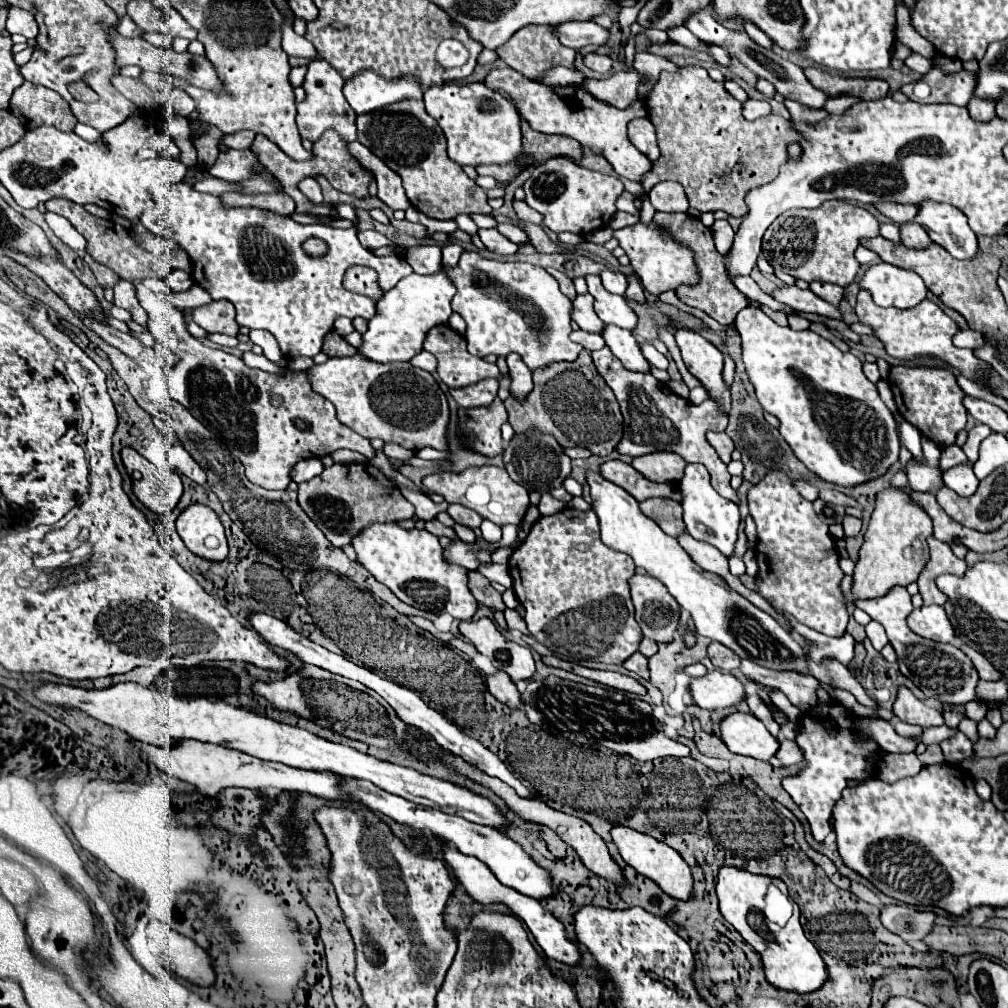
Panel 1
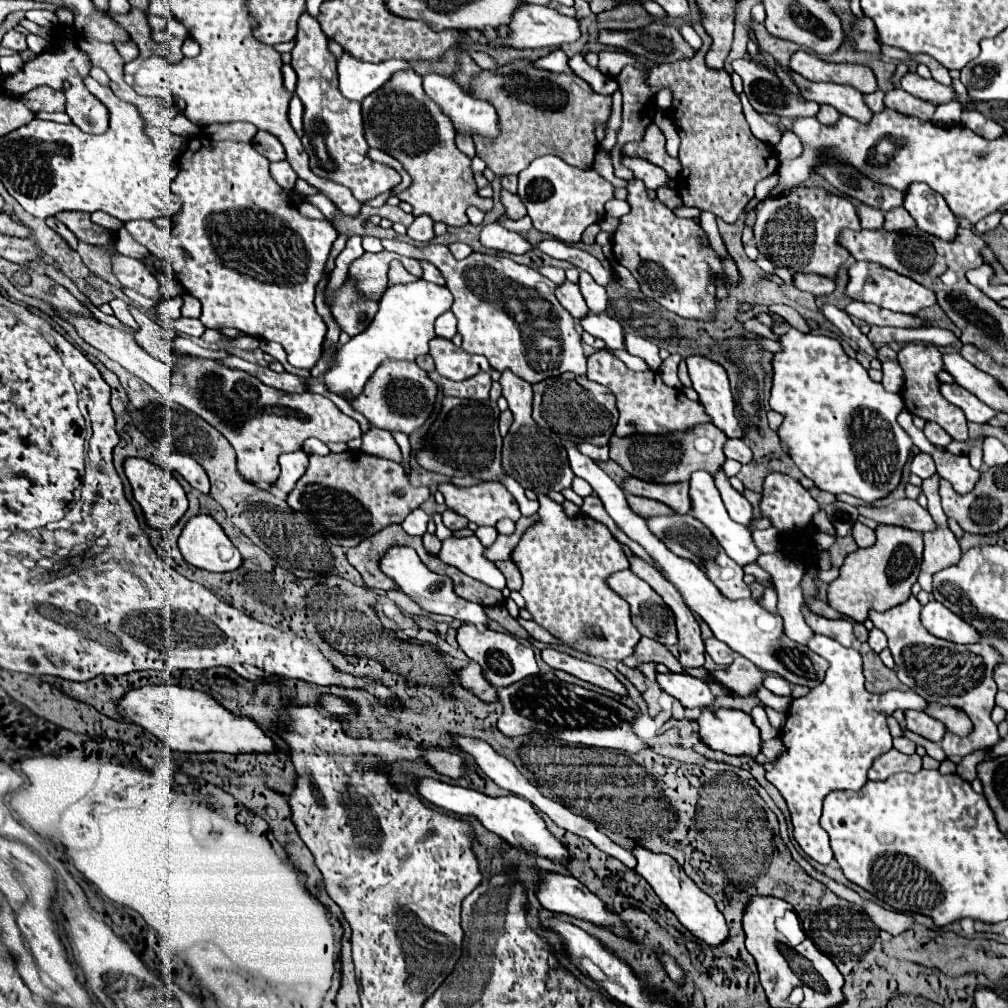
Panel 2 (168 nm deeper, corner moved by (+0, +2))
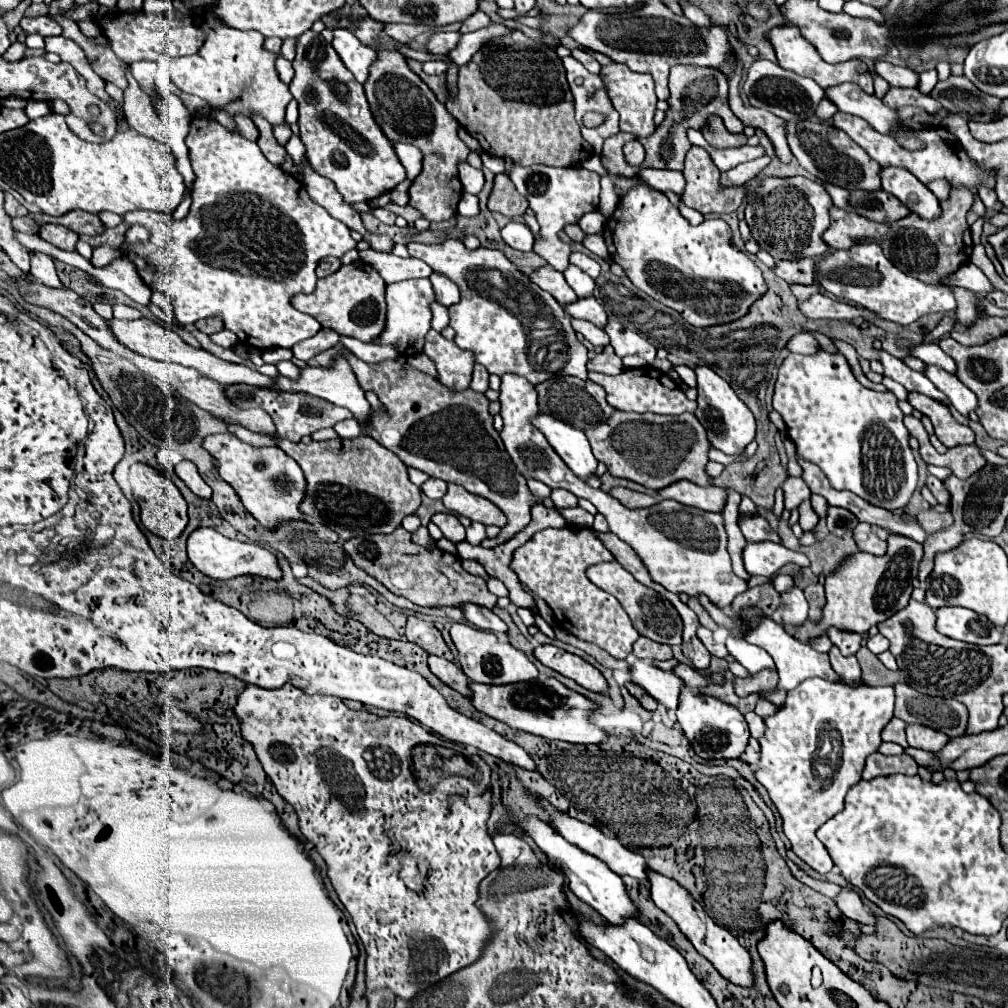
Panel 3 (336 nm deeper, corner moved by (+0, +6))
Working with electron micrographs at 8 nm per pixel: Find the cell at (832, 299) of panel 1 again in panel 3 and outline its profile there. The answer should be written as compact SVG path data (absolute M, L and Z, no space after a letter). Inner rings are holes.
M811 258L805 260L779 260L773 272L783 278L787 284L813 284L813 266Z

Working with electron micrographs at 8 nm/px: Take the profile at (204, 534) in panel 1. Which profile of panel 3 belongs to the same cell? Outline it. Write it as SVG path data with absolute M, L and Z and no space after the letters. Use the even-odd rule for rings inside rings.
M197 528L187 540L187 554L189 554L189 560L197 566L197 570L213 580L229 580L237 576L259 576L259 578L269 578L269 580L283 578L275 552L257 544L225 538L213 528Z

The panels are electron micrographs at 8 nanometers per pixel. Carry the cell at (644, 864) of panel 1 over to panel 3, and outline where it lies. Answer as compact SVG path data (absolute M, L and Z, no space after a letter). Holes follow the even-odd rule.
M649 870L649 882L651 882L651 898L655 902L657 908L661 908L667 916L671 916L675 920L675 924L679 926L679 930L689 938L689 942L695 946L695 950L705 956L715 970L727 978L731 984L735 986L743 986L743 988L753 988L755 986L755 974L753 974L753 960L751 954L737 942L737 938L733 938L731 932L727 932L725 928L717 926L707 912L703 910L703 906L699 902L695 902L689 892L685 888L681 888L675 880L661 876L653 870Z

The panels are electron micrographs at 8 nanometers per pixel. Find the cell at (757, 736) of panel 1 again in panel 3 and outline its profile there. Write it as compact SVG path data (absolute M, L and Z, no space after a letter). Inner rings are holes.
M695 688L681 690L681 704L677 706L677 720L679 720L683 734L687 736L689 744L691 744L691 748L703 760L739 758L747 748L749 726L747 726L743 714L735 706L729 706L711 696L703 696Z

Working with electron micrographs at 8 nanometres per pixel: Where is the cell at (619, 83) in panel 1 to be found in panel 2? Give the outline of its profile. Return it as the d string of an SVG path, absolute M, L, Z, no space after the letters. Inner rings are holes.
M517 60L511 62L509 66L503 66L499 70L483 70L481 74L477 74L471 82L473 90L471 94L487 100L495 106L499 120L501 120L501 136L497 140L483 140L483 138L475 138L475 150L477 156L487 164L489 170L493 170L497 176L509 176L509 174L519 174L521 170L525 170L535 158L545 156L545 154L555 154L559 158L563 158L567 164L581 168L581 170L589 170L595 158L595 150L597 150L597 138L593 136L593 128L597 124L607 124L609 116L611 116L611 96L601 96L597 92L593 92L589 88L589 84L585 84L585 80L581 80L579 76L569 76L569 74L553 74L553 72L543 72L543 70L531 70L529 62L525 60Z

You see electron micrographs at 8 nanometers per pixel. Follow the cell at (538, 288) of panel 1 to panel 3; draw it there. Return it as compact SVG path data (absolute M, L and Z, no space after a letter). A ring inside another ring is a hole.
M451 238L441 244L407 244L407 250L413 258L423 260L431 266L433 272L447 276L453 280L461 292L461 302L449 308L449 326L455 330L455 342L461 350L473 352L475 362L483 364L491 374L503 376L505 372L515 372L527 378L531 384L541 384L553 376L575 376L587 380L587 348L577 340L575 330L571 328L571 318L563 312L563 306L543 292L537 284L533 284L527 276L523 276L501 250L477 248L467 250L461 240Z

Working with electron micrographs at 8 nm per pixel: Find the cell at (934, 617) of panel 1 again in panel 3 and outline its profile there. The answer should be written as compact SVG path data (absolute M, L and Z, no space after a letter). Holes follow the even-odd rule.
M939 608L937 630L953 640L963 640L969 644L999 644L1001 630L985 620L985 616L967 608Z

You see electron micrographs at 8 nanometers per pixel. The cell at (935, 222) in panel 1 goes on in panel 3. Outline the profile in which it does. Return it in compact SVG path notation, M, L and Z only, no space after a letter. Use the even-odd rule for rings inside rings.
M881 168L881 188L895 198L899 198L911 212L917 212L921 218L937 218L941 214L939 200L935 194L919 182L911 172L905 172L905 168Z

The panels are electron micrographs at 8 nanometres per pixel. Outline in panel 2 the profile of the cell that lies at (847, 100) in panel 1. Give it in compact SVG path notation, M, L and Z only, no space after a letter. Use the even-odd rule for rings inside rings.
M877 90L877 92L873 92L873 94L865 94L865 104L869 104L869 108L873 110L873 112L881 112L883 108L885 108L885 102L883 102L883 92L881 90Z

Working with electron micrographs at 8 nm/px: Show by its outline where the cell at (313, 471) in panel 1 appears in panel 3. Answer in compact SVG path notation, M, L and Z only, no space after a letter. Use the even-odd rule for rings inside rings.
M231 432L211 434L203 440L201 446L217 462L219 476L237 492L245 510L253 514L263 528L275 530L283 522L305 520L299 508L301 498L305 498L305 476L299 464L293 458L289 458L285 452L271 446L257 448L257 446L245 444L237 440L237 436L233 436ZM257 464L263 464L263 468L257 468Z

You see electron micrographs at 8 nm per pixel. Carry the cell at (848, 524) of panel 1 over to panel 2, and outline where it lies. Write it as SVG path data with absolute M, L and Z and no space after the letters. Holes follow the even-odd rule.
M857 522L857 524L853 524L853 538L859 544L859 548L867 548L875 542L875 532L871 528L867 528L865 524Z

